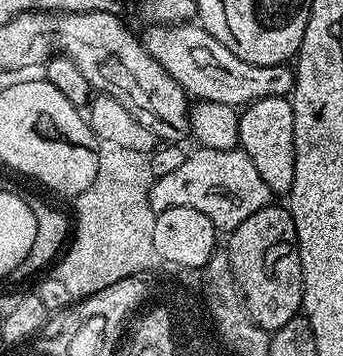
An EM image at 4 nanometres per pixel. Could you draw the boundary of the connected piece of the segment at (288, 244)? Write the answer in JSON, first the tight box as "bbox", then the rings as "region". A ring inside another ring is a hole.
{"bbox":[226,206,304,333],"region":[[[276,206],[263,207],[258,209],[258,213],[246,217],[246,221],[227,236],[226,244],[236,286],[244,296],[248,316],[269,333],[282,329],[286,321],[297,318],[304,306],[300,246],[296,240],[292,212],[287,206]]]}

